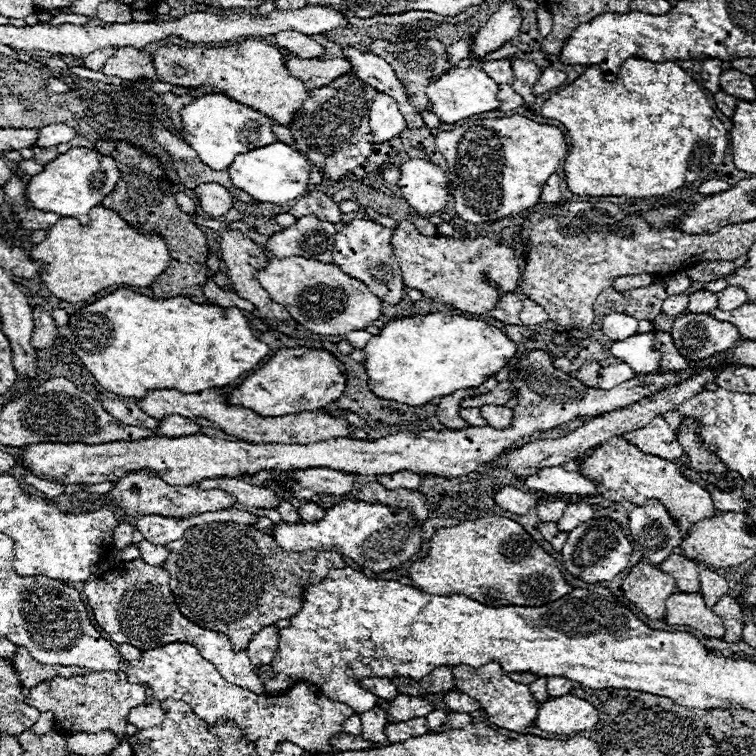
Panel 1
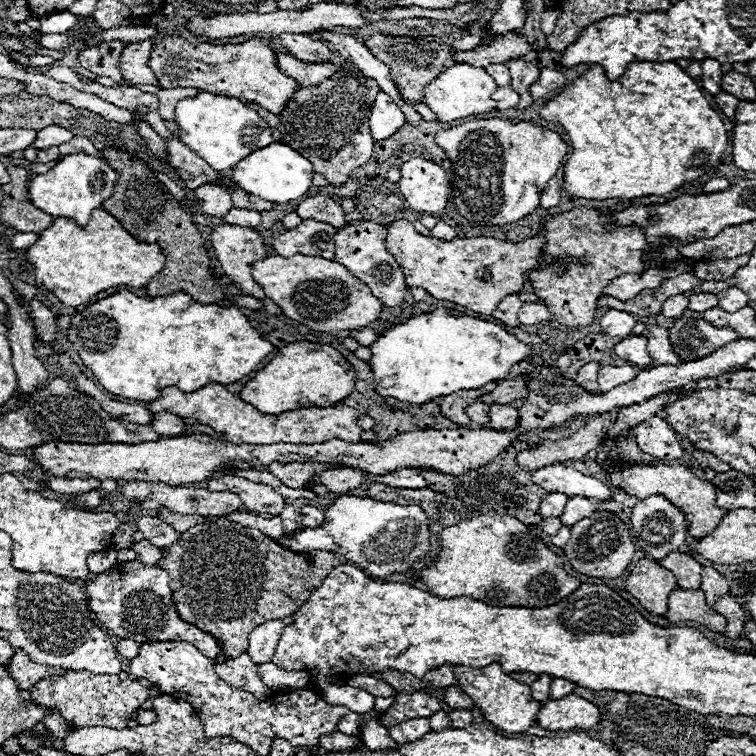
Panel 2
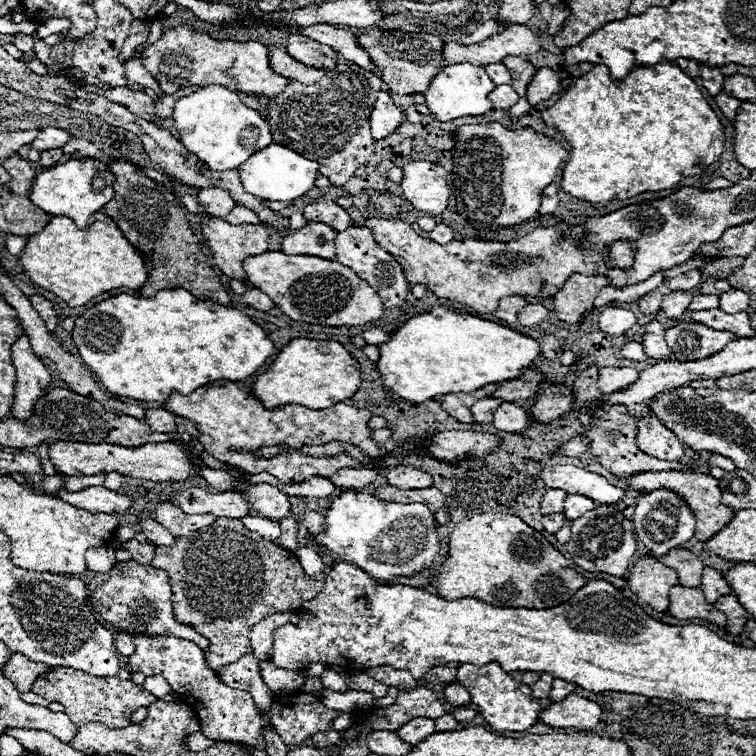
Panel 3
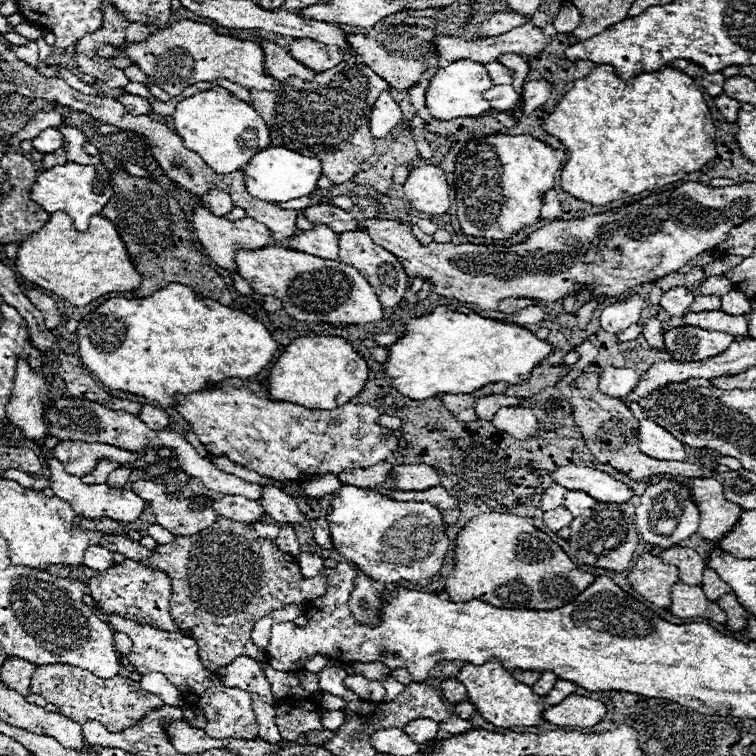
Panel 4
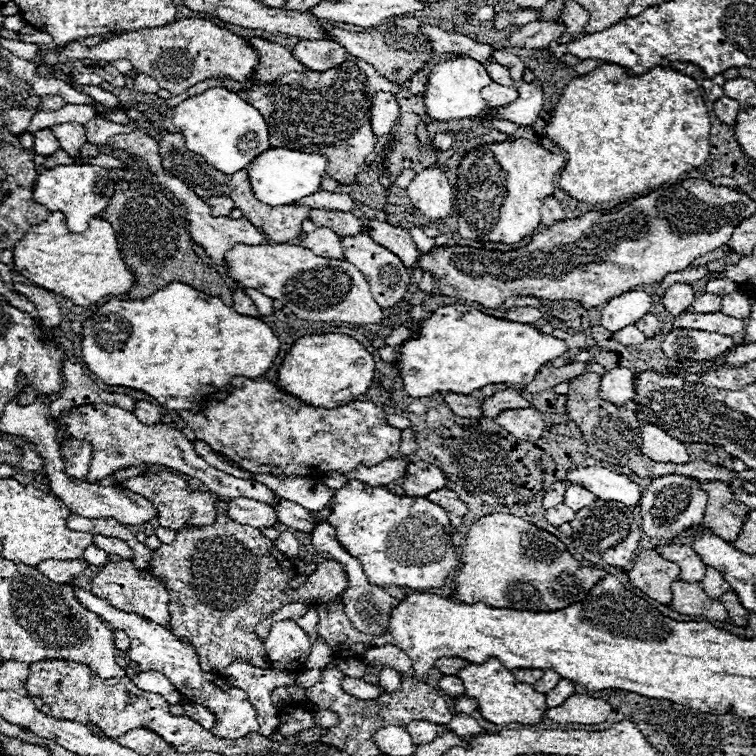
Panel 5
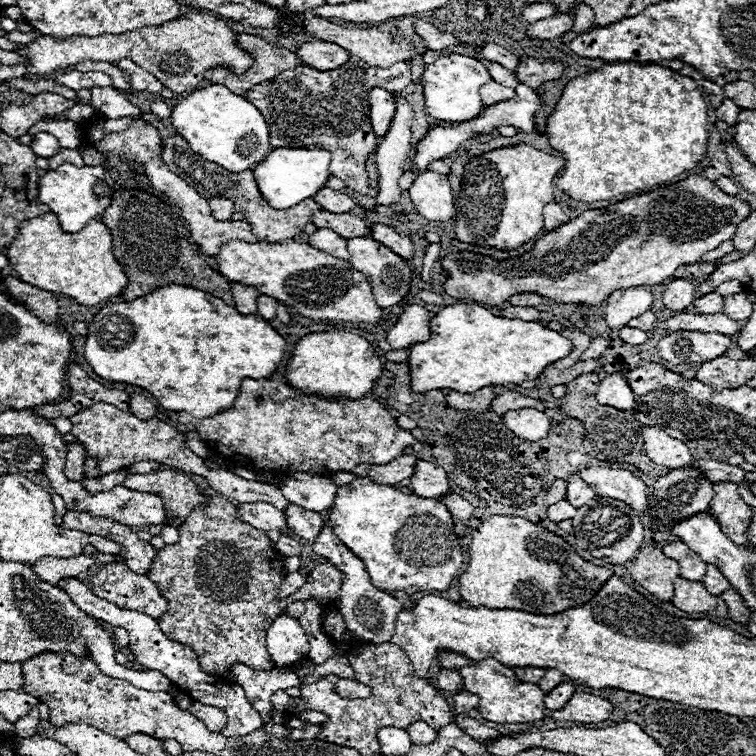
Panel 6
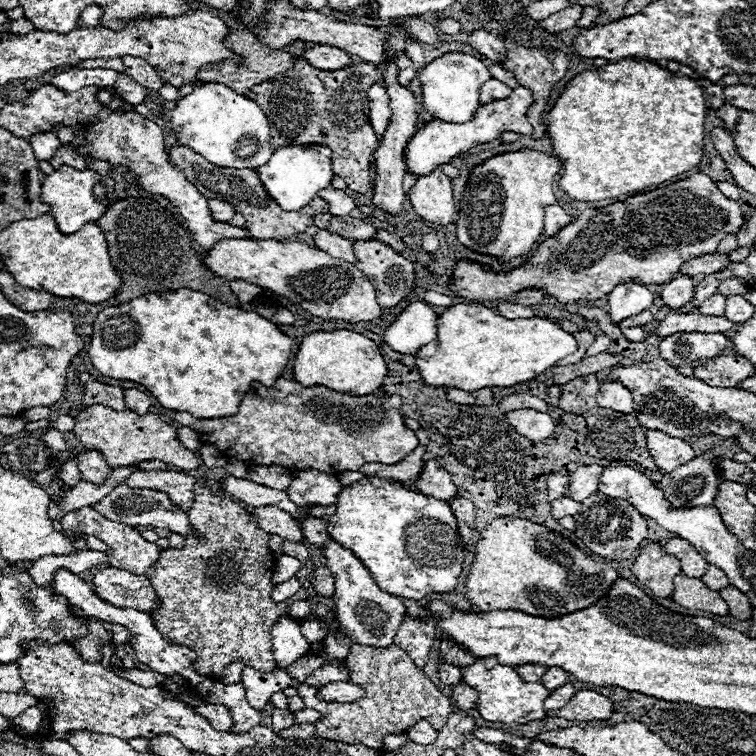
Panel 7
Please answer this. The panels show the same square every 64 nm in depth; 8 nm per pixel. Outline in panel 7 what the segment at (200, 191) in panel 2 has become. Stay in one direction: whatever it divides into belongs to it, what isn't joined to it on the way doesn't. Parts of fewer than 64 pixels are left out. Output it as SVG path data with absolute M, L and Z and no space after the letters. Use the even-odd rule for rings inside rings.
M208 200L208 208L212 212L212 218L218 222L230 222L234 216L234 206L222 200Z

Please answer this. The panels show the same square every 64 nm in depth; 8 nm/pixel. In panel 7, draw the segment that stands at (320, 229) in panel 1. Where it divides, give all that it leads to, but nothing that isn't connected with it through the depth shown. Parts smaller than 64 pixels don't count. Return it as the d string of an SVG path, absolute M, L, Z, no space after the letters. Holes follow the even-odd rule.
M320 230L314 236L314 244L316 244L316 248L328 252L334 258L340 258L340 260L346 260L346 262L352 262L352 264L356 262L354 248L352 248L352 242L348 238L342 238L338 234L330 234L326 230Z

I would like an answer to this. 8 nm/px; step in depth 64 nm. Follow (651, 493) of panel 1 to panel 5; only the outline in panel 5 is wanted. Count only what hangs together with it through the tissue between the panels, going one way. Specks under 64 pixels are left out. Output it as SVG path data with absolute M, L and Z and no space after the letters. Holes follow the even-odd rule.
M702 482L702 488L706 488L710 496L702 524L714 528L724 540L736 540L750 508L736 500L732 486L726 482Z

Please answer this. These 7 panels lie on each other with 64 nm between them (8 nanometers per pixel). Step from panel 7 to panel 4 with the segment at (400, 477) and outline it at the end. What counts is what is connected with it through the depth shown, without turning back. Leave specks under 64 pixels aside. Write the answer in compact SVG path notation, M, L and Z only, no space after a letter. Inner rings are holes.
M382 462L382 464L376 464L372 468L358 468L354 472L342 472L338 476L344 484L352 484L352 486L360 486L360 488L372 488L372 486L378 486L378 484L390 480L392 468L394 466L390 462Z

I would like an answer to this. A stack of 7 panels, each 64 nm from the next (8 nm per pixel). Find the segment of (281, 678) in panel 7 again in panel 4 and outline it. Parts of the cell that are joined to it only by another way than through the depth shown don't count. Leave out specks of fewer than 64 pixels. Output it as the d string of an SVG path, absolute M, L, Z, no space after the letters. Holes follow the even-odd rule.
M240 656L232 662L232 666L226 666L222 674L224 674L222 676L224 684L230 684L234 688L242 688L252 696L252 706L254 706L256 720L258 720L258 726L260 726L258 736L262 736L262 740L270 740L270 744L278 744L282 738L280 738L280 732L278 732L278 726L276 726L276 706L274 706L274 698L272 698L272 686L268 682L260 662L250 660L248 656Z

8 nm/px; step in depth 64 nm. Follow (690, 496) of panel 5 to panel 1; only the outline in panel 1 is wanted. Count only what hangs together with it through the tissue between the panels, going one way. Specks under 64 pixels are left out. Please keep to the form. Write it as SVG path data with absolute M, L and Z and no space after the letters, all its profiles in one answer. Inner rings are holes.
M648 500L644 506L634 506L628 528L634 548L640 550L650 564L666 560L684 540L676 520L660 500Z

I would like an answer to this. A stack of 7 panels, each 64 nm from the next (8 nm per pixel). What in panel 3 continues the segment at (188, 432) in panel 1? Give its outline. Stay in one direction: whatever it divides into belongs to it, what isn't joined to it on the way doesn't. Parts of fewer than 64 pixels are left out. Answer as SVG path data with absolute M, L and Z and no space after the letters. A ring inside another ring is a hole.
M164 408L158 410L146 410L146 424L150 424L150 428L154 428L154 432L176 432L176 424L174 424L174 414L170 414Z

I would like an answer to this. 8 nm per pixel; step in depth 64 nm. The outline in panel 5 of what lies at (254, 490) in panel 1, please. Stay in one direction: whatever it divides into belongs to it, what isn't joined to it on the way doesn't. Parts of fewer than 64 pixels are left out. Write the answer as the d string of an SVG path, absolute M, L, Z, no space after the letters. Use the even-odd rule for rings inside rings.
M282 500L280 506L274 506L276 512L278 512L278 520L302 534L308 534L312 536L314 528L318 526L318 518L308 512L306 508L302 508L300 504L294 504L294 502L288 502L288 500Z

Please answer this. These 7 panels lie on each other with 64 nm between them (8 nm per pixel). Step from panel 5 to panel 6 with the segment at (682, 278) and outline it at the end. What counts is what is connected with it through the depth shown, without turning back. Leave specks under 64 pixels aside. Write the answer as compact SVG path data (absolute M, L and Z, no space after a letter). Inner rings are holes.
M716 260L712 262L694 262L694 264L684 264L674 272L674 278L686 278L686 280L696 280L696 278L706 278L716 270Z

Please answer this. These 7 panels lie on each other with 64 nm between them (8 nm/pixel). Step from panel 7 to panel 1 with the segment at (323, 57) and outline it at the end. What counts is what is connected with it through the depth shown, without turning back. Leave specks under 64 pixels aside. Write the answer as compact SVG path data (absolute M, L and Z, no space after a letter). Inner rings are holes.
M278 32L276 34L276 44L280 48L288 50L290 54L302 58L302 60L322 58L322 54L324 54L322 44L318 44L316 40L312 40L306 34L300 34L300 32Z

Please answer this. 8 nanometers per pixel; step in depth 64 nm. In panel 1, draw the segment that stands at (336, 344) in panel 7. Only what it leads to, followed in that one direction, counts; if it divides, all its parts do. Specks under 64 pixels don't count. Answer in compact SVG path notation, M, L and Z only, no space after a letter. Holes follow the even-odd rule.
M280 348L260 370L248 376L232 394L230 404L246 406L262 416L296 414L304 410L326 408L346 392L346 368L344 364L320 348Z

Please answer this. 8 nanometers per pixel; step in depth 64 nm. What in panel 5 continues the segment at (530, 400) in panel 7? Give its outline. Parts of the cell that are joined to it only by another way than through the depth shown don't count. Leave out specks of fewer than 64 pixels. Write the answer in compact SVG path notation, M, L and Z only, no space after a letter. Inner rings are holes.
M506 388L504 392L496 392L494 396L486 398L482 404L482 414L496 418L500 412L510 410L510 408L530 408L532 404L522 398L514 388Z

